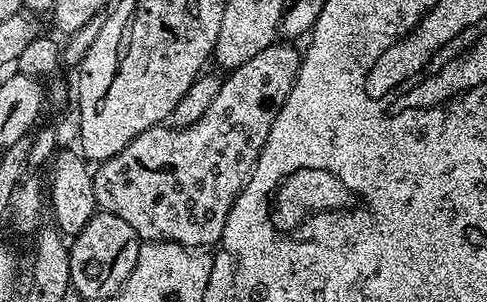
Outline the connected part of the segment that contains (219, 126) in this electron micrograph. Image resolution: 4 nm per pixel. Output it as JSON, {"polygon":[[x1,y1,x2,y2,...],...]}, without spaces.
{"polygon":[[275,42,260,50,256,58,248,58,244,66,233,69,223,79,220,94,212,98,212,106,208,106,203,116,190,126,149,128,136,134,124,150,101,161,93,169,99,209,116,214,116,218,124,218,124,222,128,222,128,226,132,226,139,238,146,242,171,240,186,248,203,250,217,245,224,234,228,214,260,158,268,130,272,130,272,122,276,114,280,114,280,106,284,106,294,85,302,61,302,52,294,47,290,42]]}

